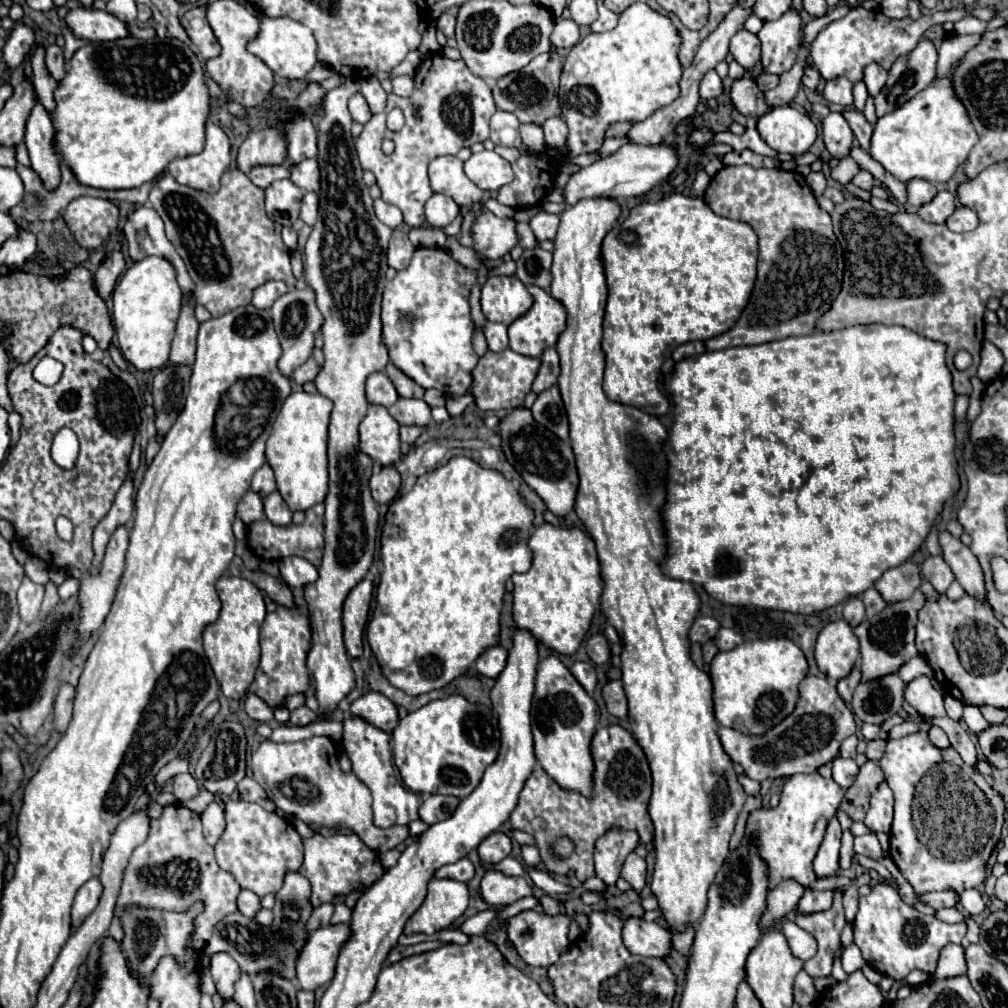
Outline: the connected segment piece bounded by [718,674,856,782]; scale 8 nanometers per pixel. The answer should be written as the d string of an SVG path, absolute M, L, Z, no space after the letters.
M808 674L798 686L798 702L794 712L764 734L740 734L738 730L724 726L720 726L718 730L726 754L744 768L748 778L758 782L766 778L784 778L800 772L818 770L822 764L838 756L842 740L852 736L854 732L854 716L838 696L836 686L830 684L826 678L812 674Z

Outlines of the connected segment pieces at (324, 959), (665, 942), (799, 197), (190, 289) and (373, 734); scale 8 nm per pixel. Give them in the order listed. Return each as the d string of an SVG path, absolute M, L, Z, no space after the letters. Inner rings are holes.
M334 924L314 930L296 960L296 980L302 990L316 990L334 976L336 958L350 938L350 924Z
M630 916L624 920L622 938L624 946L632 954L654 956L654 958L666 958L672 944L670 930L662 928L656 922L646 922L644 918L638 916Z
M724 166L710 180L704 200L716 214L750 224L760 238L758 278L750 302L728 332L704 342L706 350L812 334L816 320L828 312L840 292L844 256L832 232L830 214L818 206L806 180L782 168Z
M150 206L136 208L126 220L124 236L128 240L128 252L130 252L132 262L140 262L148 256L166 258L176 270L178 286L182 288L184 300L194 294L194 282L188 276L180 254L176 254L174 246L166 238L164 222L160 220L160 216L156 214L154 208L150 208Z
M346 716L344 718L344 750L352 760L352 772L364 782L370 784L374 796L374 824L378 828L388 828L394 824L410 824L418 818L418 808L422 804L422 796L404 788L396 778L394 764L392 764L392 748L390 748L390 734L372 726L364 718ZM390 748L390 754L388 754Z

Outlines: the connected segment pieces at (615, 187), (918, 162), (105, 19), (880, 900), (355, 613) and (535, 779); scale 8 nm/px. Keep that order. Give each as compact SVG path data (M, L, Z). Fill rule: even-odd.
M624 144L618 152L608 158L600 158L598 162L580 168L578 172L570 174L568 184L562 188L564 204L574 206L582 198L630 198L642 196L652 190L658 182L668 178L668 174L676 168L676 150L672 146L656 144L656 146L642 146L642 144Z
M944 76L936 78L928 88L916 94L916 98L910 98L900 110L878 118L868 152L900 182L912 178L948 182L958 166L966 162L976 142L978 134L972 122L968 122L968 112L952 90L952 76Z
M84 6L74 8L66 14L66 26L76 38L90 42L106 42L128 36L126 24L120 22L116 16L108 14L106 10L94 10Z
M876 884L868 896L860 898L860 910L852 924L854 928L854 944L860 948L864 960L894 980L904 978L912 970L922 970L932 974L936 970L936 962L940 950L948 944L960 944L966 934L966 922L946 924L934 916L926 916L912 906L904 904L898 896L896 888L890 884Z
M366 578L348 594L344 602L344 616L342 616L344 618L344 642L352 658L360 658L364 652L362 634L368 622L368 610L370 610L373 590L373 583Z
M610 724L598 728L592 740L592 758L594 758L594 798L588 800L578 792L560 788L542 768L534 768L532 776L526 780L518 806L510 814L510 822L516 830L524 830L536 838L540 848L542 862L550 872L566 874L572 868L580 882L595 875L593 865L594 844L608 830L634 830L640 836L640 844L648 844L654 838L654 826L648 816L648 800L652 794L652 776L648 760L634 740L634 736L618 726ZM558 838L570 838L574 844L574 854L562 858L552 854L552 842Z

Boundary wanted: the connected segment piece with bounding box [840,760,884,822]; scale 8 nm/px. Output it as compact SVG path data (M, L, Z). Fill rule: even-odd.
M868 760L864 766L860 766L856 782L846 790L846 796L842 800L842 810L856 822L864 820L870 804L870 796L876 792L876 786L884 782L884 772L880 770L878 762Z

